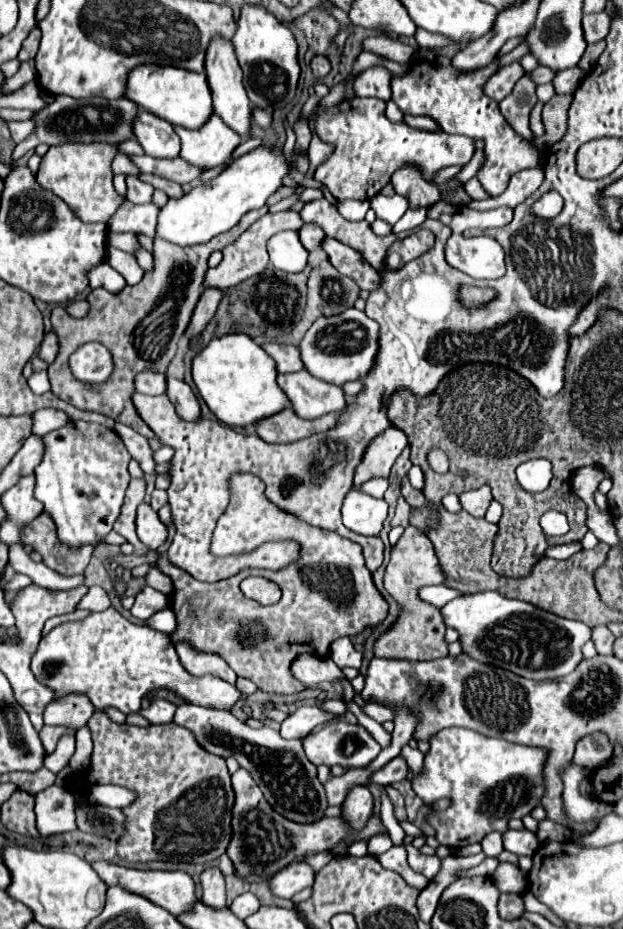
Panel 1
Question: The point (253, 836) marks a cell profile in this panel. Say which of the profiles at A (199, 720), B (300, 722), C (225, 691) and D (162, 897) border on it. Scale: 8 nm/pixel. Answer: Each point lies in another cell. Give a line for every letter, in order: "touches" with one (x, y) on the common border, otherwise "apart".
A: touches (271, 805)
B: apart
C: apart
D: apart

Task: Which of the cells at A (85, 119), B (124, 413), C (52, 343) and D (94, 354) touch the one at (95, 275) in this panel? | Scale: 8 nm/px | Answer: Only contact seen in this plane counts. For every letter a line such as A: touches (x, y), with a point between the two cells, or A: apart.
A: apart
B: touches (110, 291)
C: apart
D: apart

